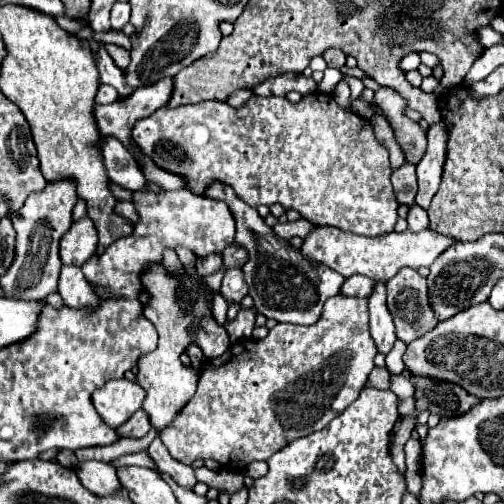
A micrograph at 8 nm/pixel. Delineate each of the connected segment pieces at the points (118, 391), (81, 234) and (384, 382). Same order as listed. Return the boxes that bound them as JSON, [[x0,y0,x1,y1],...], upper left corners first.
[[91,377,145,429],[59,217,97,267],[369,367,389,389]]

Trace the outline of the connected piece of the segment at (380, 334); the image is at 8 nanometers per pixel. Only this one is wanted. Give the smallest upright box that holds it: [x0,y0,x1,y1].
[369,283,395,355]

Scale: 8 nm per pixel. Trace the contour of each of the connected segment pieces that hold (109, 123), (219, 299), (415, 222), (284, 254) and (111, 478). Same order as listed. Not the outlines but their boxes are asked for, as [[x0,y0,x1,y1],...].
[[95,77,173,147],[212,293,228,325],[407,207,429,233],[207,183,345,325],[75,461,121,495]]

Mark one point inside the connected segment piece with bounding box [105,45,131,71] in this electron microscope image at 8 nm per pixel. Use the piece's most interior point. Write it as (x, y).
(121, 57)

